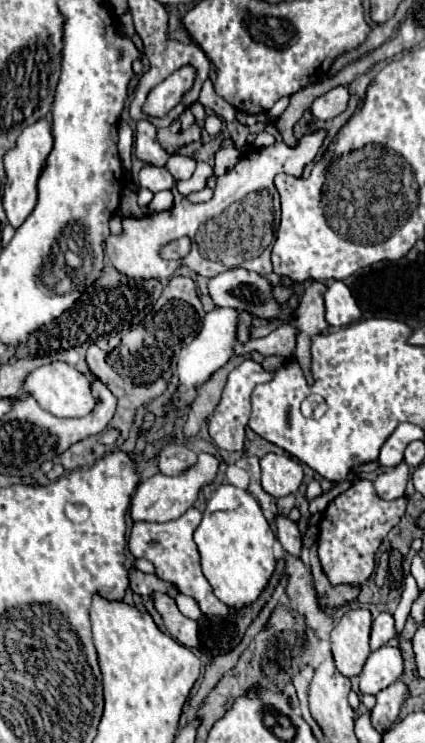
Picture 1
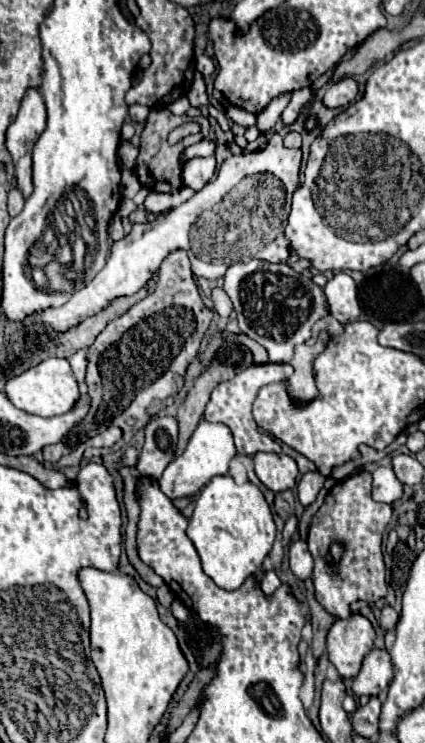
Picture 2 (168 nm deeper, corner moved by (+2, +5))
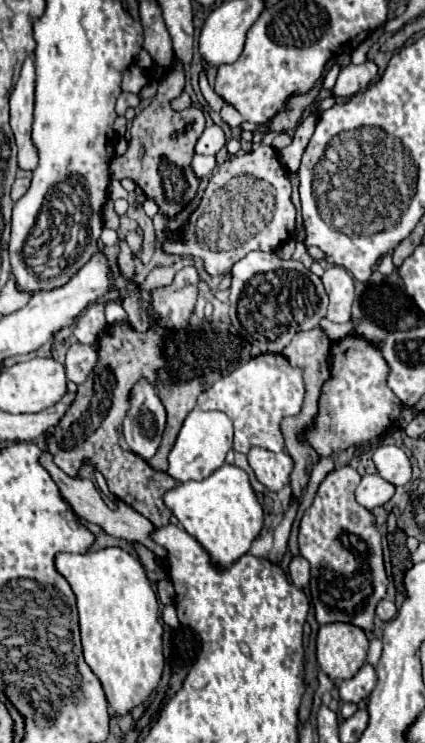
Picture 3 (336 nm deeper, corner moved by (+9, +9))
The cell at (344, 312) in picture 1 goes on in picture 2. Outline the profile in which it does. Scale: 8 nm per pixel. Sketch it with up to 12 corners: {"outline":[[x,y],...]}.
{"outline":[[335,272],[323,292],[329,314],[341,324],[359,318],[357,286]]}

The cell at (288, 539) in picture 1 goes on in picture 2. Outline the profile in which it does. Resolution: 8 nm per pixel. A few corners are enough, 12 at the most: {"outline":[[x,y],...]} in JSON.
{"outline":[[307,542],[289,544],[289,566],[293,574],[307,580],[313,572],[313,558]]}

